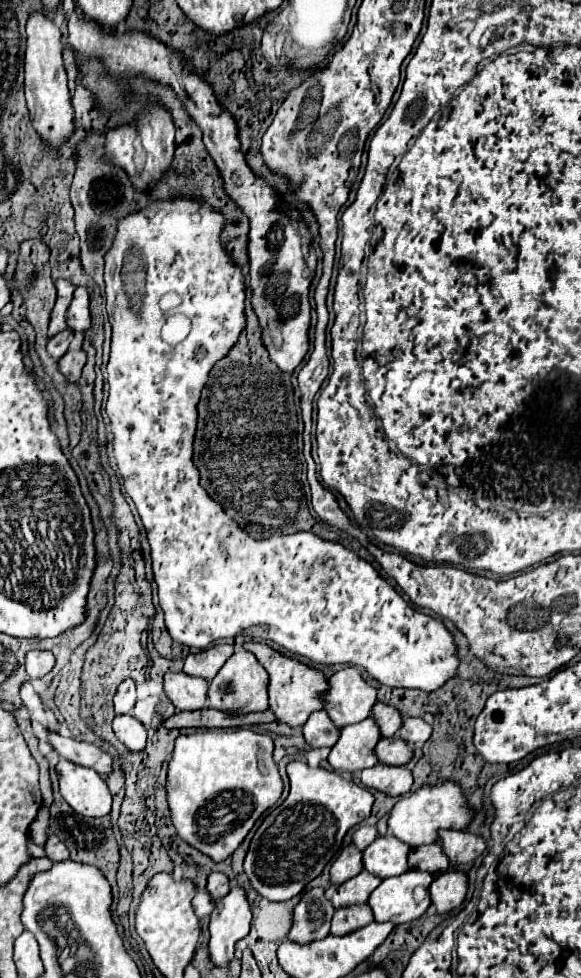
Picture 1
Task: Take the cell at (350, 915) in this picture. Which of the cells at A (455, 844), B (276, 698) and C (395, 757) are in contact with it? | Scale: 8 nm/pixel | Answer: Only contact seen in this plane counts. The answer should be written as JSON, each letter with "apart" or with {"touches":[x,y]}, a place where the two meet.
{"A":"apart","B":"apart","C":"apart"}

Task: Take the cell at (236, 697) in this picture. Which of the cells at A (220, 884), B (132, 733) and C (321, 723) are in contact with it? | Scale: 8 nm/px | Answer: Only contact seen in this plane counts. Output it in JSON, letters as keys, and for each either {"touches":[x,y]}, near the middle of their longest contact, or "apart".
{"A":"apart","B":"apart","C":"apart"}

